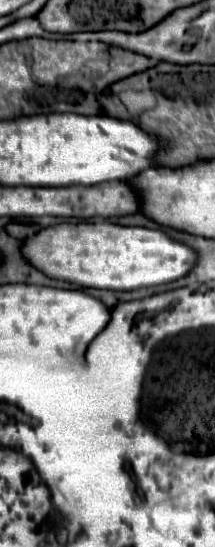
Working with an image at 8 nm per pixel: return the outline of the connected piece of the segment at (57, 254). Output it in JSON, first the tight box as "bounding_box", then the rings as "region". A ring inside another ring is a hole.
{"bounding_box":[20,222,196,290],"region":[[[64,222],[42,228],[22,242],[20,252],[48,278],[104,290],[134,290],[166,284],[182,278],[196,264],[196,252],[192,248],[168,238],[160,230],[128,228],[110,222]]]}

